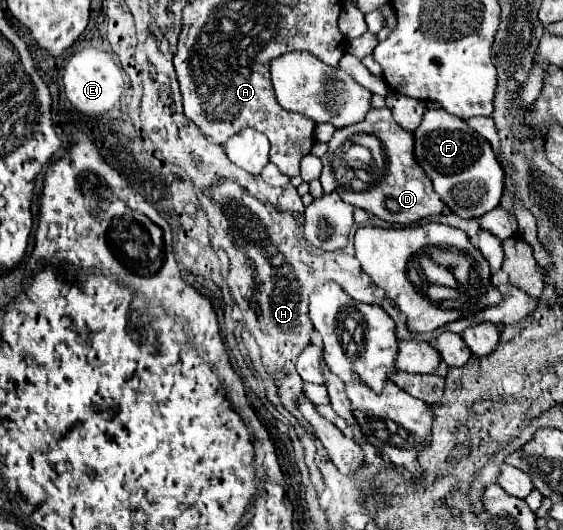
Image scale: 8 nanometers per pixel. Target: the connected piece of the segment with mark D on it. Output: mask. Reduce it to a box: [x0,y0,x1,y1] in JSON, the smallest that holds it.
[321,108,443,224]

